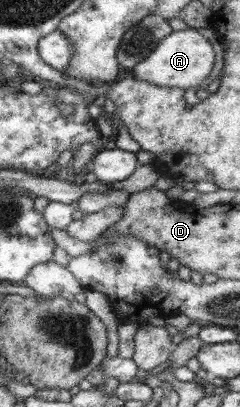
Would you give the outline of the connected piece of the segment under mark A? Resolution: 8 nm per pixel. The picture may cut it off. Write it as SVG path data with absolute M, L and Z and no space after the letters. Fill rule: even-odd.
M187 28L173 31L160 41L148 57L133 67L132 76L160 87L197 89L214 69L214 57L216 54L212 44L198 30Z

